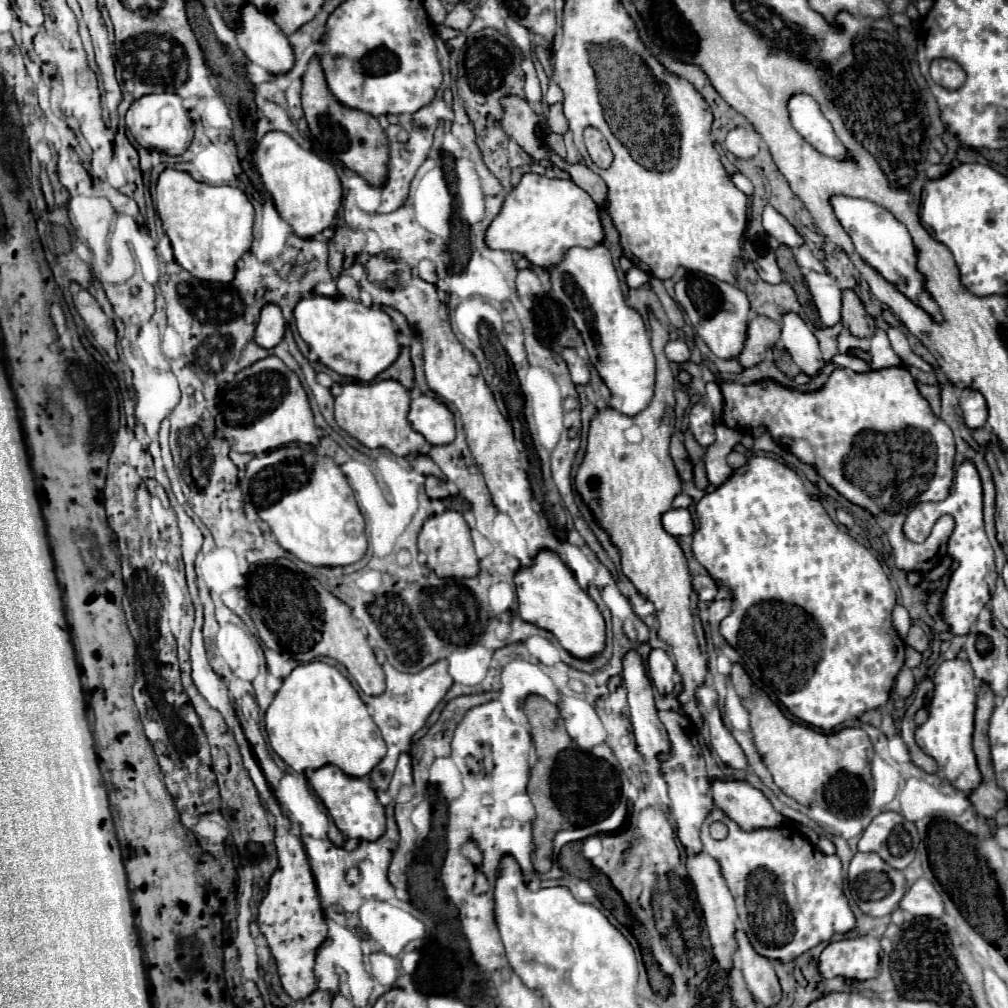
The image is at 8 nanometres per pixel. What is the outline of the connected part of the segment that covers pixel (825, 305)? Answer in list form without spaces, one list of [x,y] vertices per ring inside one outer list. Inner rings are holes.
[[[808,271],[804,279],[806,279],[806,285],[812,293],[812,299],[814,299],[814,305],[818,309],[818,315],[820,315],[822,323],[828,325],[828,327],[840,323],[840,297],[842,297],[842,291],[836,285],[834,277],[828,275],[828,273]]]

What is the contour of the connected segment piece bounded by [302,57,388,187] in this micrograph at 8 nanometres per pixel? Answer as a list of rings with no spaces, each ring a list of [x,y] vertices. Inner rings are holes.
[[[314,57],[308,65],[308,71],[302,79],[302,107],[304,107],[304,115],[308,121],[308,129],[310,133],[324,145],[324,141],[328,141],[328,145],[332,145],[336,157],[354,173],[358,173],[362,179],[366,179],[366,183],[378,187],[382,183],[386,183],[386,159],[388,159],[388,139],[386,133],[382,131],[382,127],[378,125],[378,119],[356,111],[356,109],[348,109],[342,107],[332,93],[326,87],[324,81],[324,73],[322,67],[318,63],[318,57]]]

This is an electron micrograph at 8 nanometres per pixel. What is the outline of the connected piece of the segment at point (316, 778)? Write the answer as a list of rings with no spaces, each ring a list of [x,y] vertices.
[[[324,765],[310,775],[310,787],[326,805],[328,813],[334,819],[334,825],[340,829],[344,837],[356,837],[366,841],[376,841],[386,831],[386,813],[380,805],[376,791],[370,787],[368,779],[358,779],[342,773],[334,765]]]

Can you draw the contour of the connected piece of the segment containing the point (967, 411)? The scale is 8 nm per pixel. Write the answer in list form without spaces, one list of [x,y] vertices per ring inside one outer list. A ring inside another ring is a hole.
[[[962,389],[960,391],[960,409],[962,409],[964,421],[970,429],[980,429],[986,425],[988,407],[986,407],[986,399],[980,391]]]

